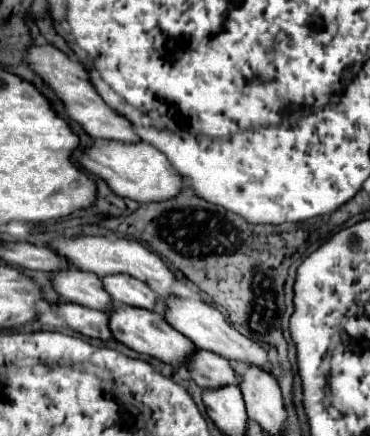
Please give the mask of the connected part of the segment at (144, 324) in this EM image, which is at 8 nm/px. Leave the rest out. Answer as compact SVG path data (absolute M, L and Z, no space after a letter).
M115 307L109 313L109 329L117 341L125 343L127 347L131 347L137 353L151 355L163 363L183 365L195 349L195 345L185 335L181 335L179 331L175 331L173 327L169 327L165 323L165 319L159 311L145 311L139 307Z

